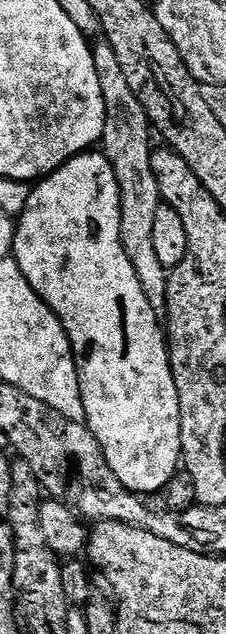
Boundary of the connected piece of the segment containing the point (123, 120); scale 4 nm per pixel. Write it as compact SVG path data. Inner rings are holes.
M99 41L93 44L92 50L106 110L100 147L112 165L116 181L120 185L120 241L124 245L124 253L128 253L128 261L132 261L132 269L136 269L136 278L140 280L140 289L144 289L144 297L148 297L148 305L152 305L154 311L162 313L166 309L170 271L160 265L152 238L156 226L156 209L163 206L158 178L156 173L152 173L152 124L144 105L140 105L136 93L132 93L128 77L124 77L124 68L116 57L116 49L112 49L108 42Z

